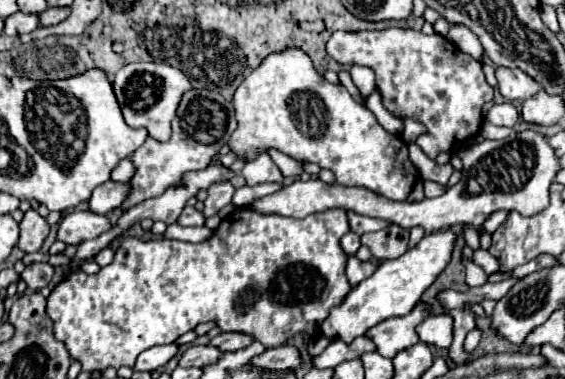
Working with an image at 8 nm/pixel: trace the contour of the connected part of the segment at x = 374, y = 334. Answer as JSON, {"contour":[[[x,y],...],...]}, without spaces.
{"contour":[[[417,303],[417,307],[409,315],[387,319],[387,321],[379,323],[377,327],[371,327],[365,335],[375,343],[377,351],[383,357],[393,359],[399,351],[405,351],[419,341],[415,327],[427,315],[425,309],[427,307],[423,303]]]}

